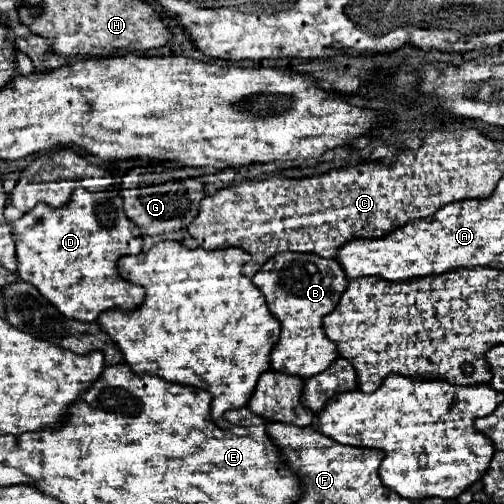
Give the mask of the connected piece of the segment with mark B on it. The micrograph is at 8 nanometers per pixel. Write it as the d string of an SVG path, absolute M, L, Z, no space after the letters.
M278 252L254 274L252 282L266 298L268 310L278 318L282 332L280 340L270 352L270 366L276 372L310 378L324 372L336 358L336 344L326 338L322 330L322 316L332 312L348 284L344 270L336 260L322 258L310 252Z

